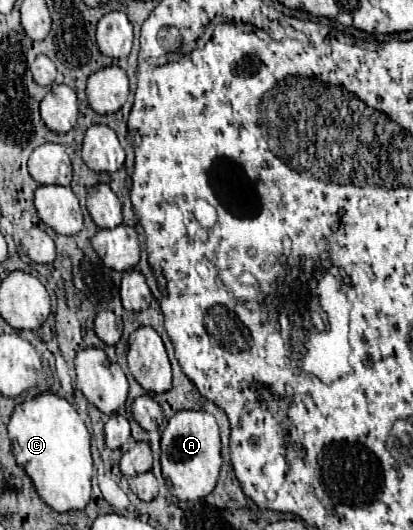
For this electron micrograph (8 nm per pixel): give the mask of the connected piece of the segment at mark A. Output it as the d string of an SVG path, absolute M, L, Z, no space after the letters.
M179 410L161 436L161 468L179 500L199 500L213 492L221 468L219 426L209 412Z

